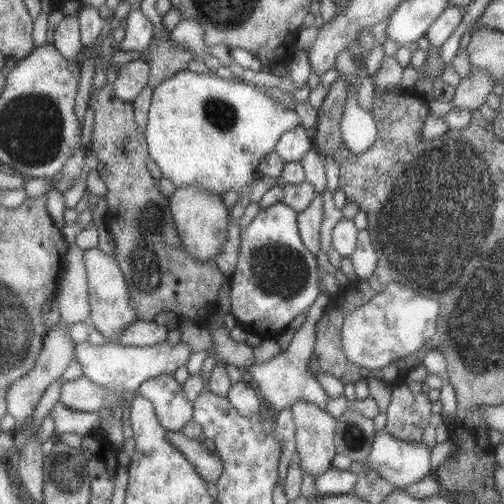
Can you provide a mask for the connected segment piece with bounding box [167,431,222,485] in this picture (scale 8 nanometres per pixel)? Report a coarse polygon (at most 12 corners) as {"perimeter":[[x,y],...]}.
{"perimeter":[[167,432],[167,439],[206,482],[216,485],[222,460],[203,443]]}

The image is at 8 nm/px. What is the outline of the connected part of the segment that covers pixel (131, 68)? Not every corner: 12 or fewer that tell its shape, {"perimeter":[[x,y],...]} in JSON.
{"perimeter":[[140,59],[120,66],[114,94],[131,103],[147,86],[149,64]]}

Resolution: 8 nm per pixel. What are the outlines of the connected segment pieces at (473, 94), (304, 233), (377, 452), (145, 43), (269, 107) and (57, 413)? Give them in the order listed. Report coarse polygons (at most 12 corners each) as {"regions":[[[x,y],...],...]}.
{"regions":[[[471,70],[455,87],[456,110],[477,110],[497,82]],[[314,200],[297,213],[303,245],[320,250],[324,200]],[[382,429],[366,463],[394,490],[433,474],[424,442]],[[139,6],[126,18],[120,51],[143,52],[154,26]],[[184,70],[152,90],[176,188],[250,185],[300,126],[262,87]],[[58,401],[51,409],[56,436],[84,436],[99,427],[99,413],[78,412]]]}

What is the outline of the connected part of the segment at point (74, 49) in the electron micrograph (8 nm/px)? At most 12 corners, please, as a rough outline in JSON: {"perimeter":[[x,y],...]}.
{"perimeter":[[79,19],[56,26],[54,47],[62,58],[78,60],[84,51]]}

